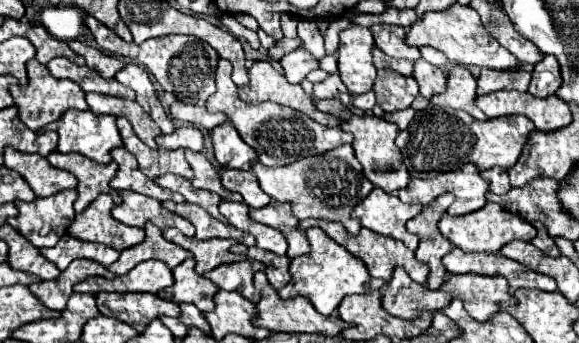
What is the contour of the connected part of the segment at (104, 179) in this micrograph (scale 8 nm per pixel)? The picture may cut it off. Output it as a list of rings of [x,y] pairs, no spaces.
[[[51,152],[47,156],[47,160],[51,162],[51,166],[67,170],[79,180],[79,184],[77,184],[79,196],[75,200],[75,212],[81,212],[83,208],[87,208],[103,192],[111,194],[115,204],[121,202],[119,194],[113,188],[109,188],[109,180],[117,172],[115,162],[97,164],[97,162],[93,162],[81,154],[59,154],[59,152]]]

